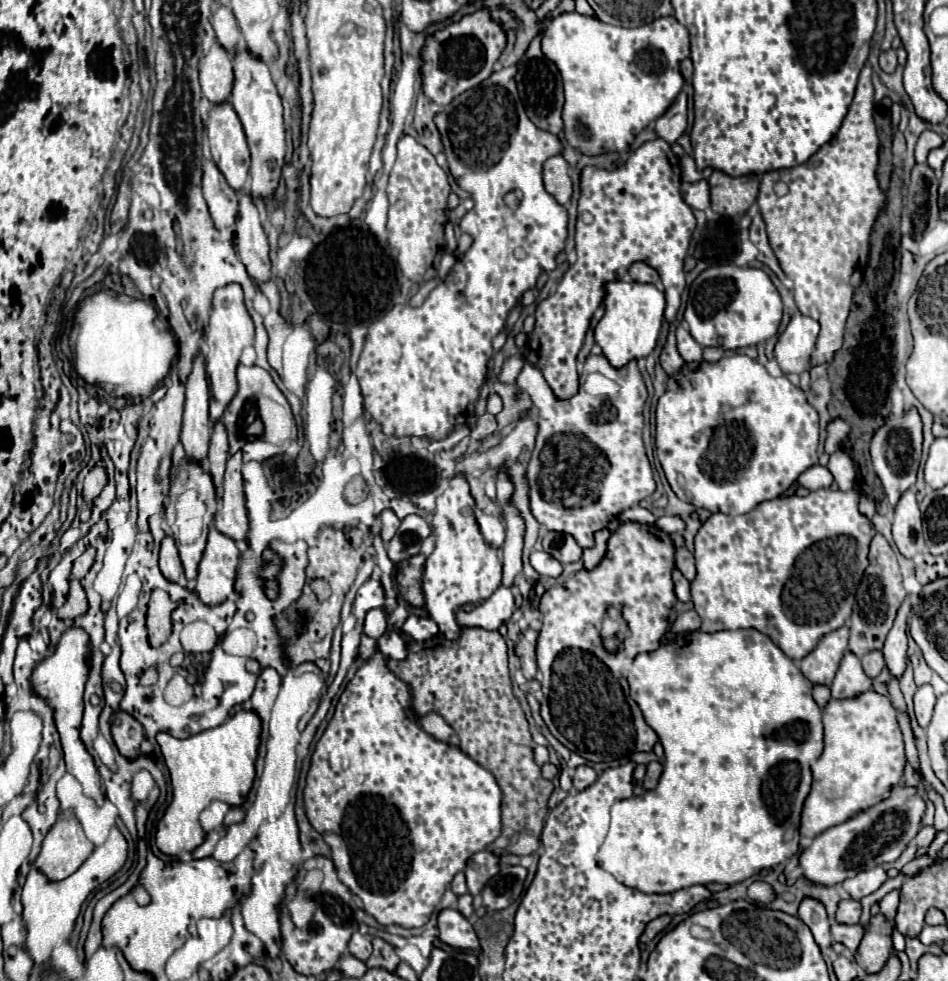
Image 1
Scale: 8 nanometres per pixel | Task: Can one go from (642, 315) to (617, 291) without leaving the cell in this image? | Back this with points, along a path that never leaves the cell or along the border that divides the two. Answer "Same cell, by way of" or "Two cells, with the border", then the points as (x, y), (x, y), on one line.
Same cell, by way of (627, 308)

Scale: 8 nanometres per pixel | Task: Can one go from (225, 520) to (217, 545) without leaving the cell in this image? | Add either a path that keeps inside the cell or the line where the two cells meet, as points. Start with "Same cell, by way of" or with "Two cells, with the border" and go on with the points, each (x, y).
Two cells, with the border (214, 525), (222, 534), (228, 535), (228, 538), (232, 538), (232, 540), (236, 541)

